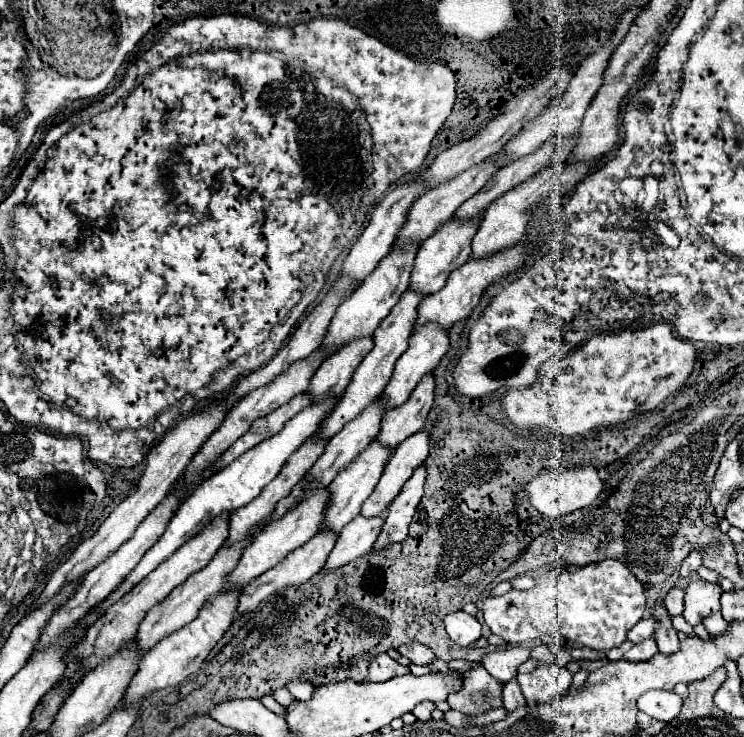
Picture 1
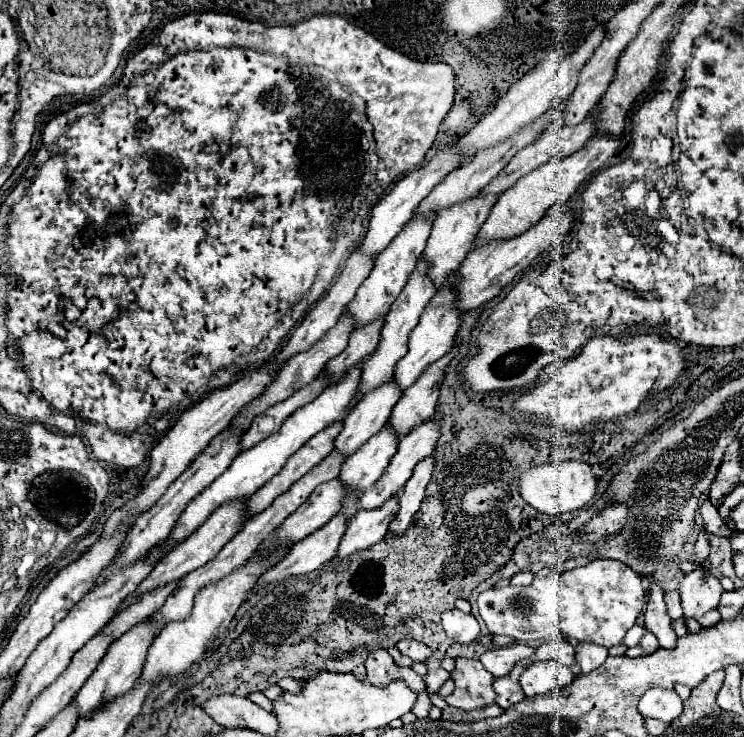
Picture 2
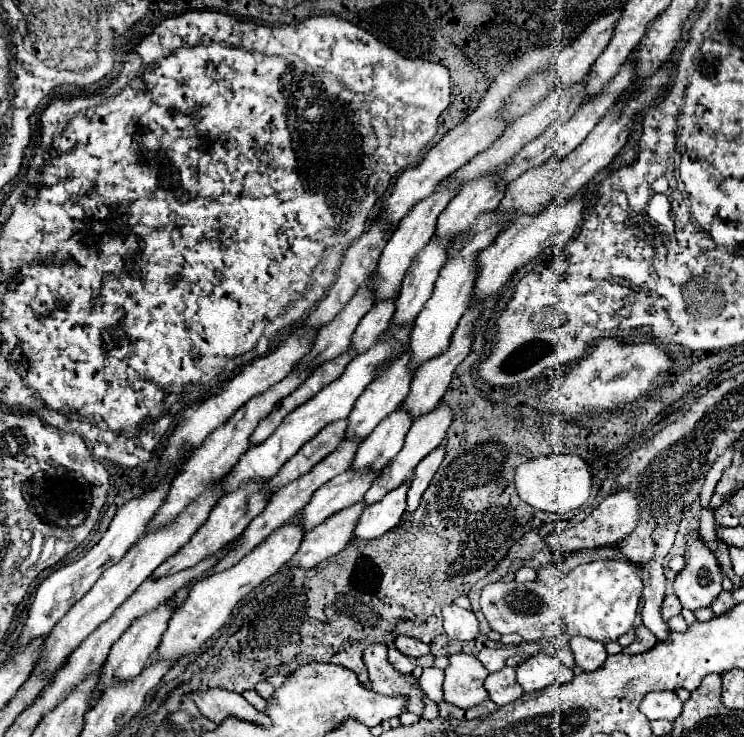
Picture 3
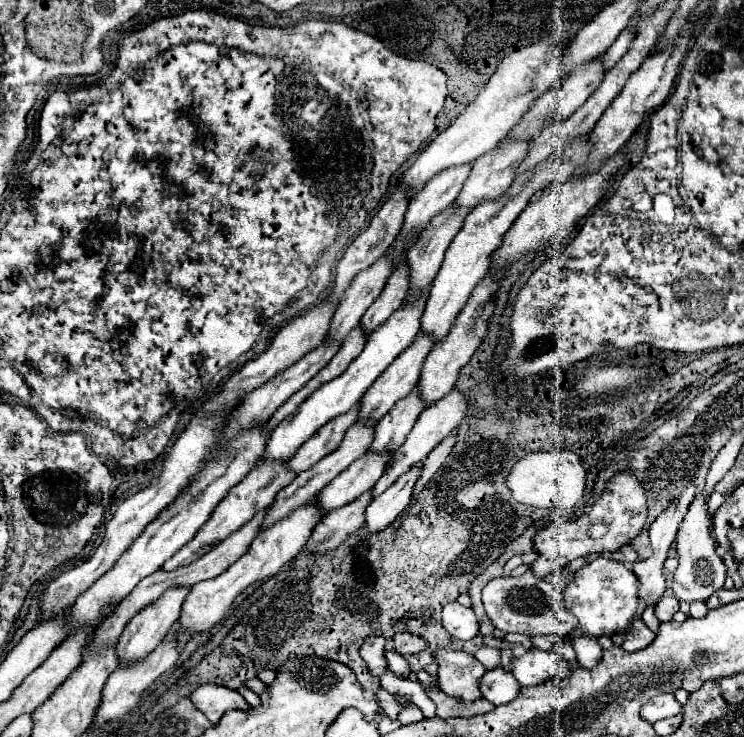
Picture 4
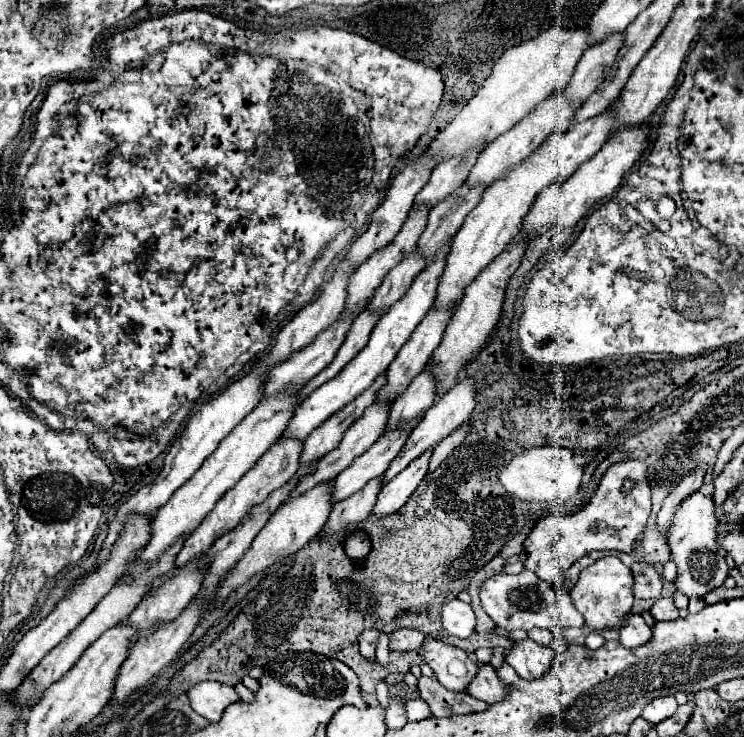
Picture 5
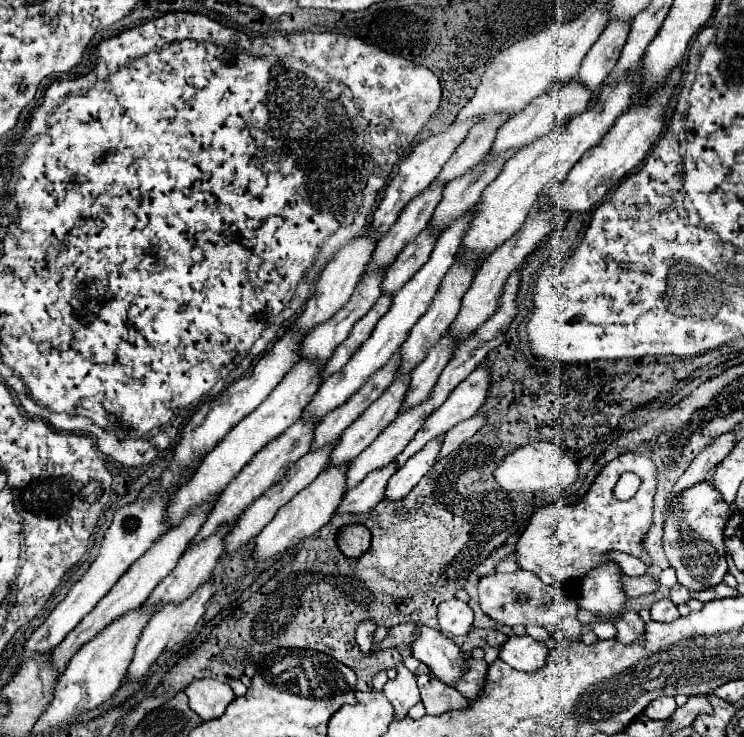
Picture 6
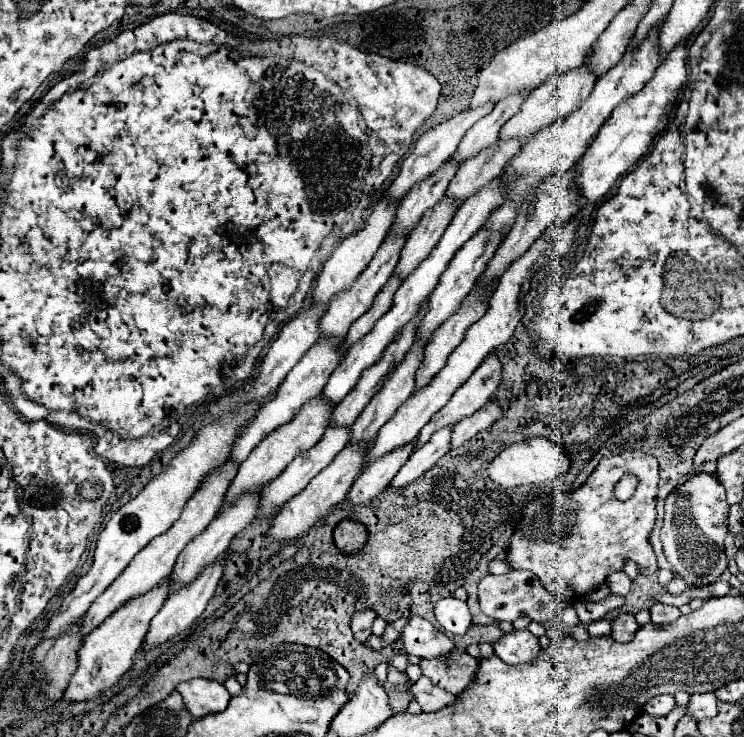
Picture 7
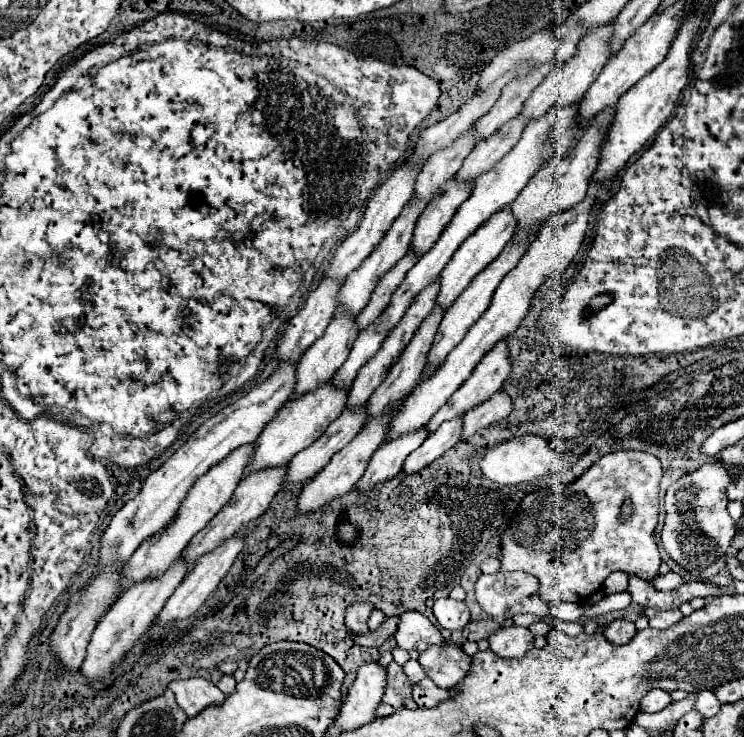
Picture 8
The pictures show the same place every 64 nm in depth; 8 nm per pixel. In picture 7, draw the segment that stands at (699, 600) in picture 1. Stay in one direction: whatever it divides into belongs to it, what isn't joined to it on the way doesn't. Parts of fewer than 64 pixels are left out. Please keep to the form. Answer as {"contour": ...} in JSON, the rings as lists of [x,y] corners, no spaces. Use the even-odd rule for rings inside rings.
{"contour":[[[696,474],[676,486],[666,498],[666,514],[662,526],[662,546],[674,572],[690,586],[714,584],[728,568],[724,554],[724,538],[728,534],[728,502],[724,486],[712,474]]]}

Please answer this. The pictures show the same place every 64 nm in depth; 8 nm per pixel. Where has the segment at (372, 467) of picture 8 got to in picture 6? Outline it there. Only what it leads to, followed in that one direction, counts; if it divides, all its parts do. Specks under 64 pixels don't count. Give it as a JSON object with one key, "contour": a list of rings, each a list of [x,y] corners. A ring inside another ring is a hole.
{"contour":[[[388,464],[388,468],[382,468],[380,472],[372,472],[372,476],[366,476],[360,486],[352,488],[352,492],[346,492],[336,514],[366,514],[370,512],[384,496],[384,488],[386,482],[390,480],[390,476],[396,472],[396,468],[392,468],[392,464]]]}

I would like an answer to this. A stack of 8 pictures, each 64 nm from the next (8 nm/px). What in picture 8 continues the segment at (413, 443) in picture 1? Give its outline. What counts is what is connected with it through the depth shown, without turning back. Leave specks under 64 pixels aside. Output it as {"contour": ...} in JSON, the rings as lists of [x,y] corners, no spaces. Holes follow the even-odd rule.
{"contour":[[[502,340],[496,344],[474,368],[472,376],[450,396],[450,400],[432,416],[432,420],[426,424],[428,434],[432,434],[442,422],[460,418],[470,408],[476,408],[478,404],[486,402],[492,394],[496,394],[502,386],[502,382],[508,378],[510,362],[508,362],[508,348]]]}

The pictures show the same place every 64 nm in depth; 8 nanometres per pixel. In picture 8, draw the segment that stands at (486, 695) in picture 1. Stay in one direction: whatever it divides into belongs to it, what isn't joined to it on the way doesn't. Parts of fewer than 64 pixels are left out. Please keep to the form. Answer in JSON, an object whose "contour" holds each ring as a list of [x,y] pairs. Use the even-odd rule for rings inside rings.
{"contour":[[[404,612],[400,616],[400,624],[398,624],[398,632],[396,632],[396,642],[400,648],[404,650],[418,650],[424,652],[430,646],[440,646],[444,644],[444,636],[440,634],[440,630],[420,612]]]}

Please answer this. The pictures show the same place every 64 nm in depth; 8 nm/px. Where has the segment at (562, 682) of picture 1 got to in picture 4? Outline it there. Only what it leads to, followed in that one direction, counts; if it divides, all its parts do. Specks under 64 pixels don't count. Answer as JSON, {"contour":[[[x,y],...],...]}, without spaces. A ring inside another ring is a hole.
{"contour":[[[528,650],[522,658],[516,658],[514,660],[514,668],[512,668],[512,674],[516,676],[516,680],[522,684],[522,686],[538,686],[538,684],[544,684],[546,680],[550,678],[556,678],[556,676],[570,676],[570,666],[566,666],[566,662],[554,652],[554,650]]]}

